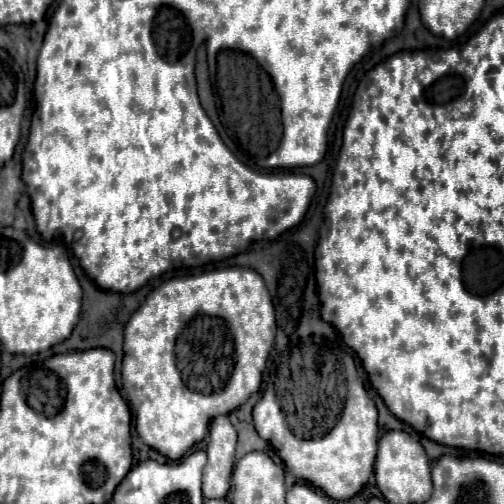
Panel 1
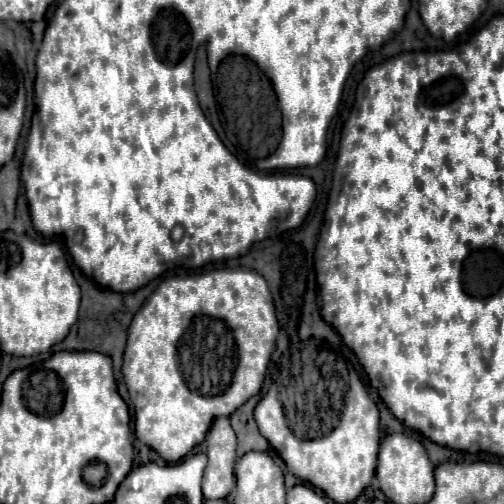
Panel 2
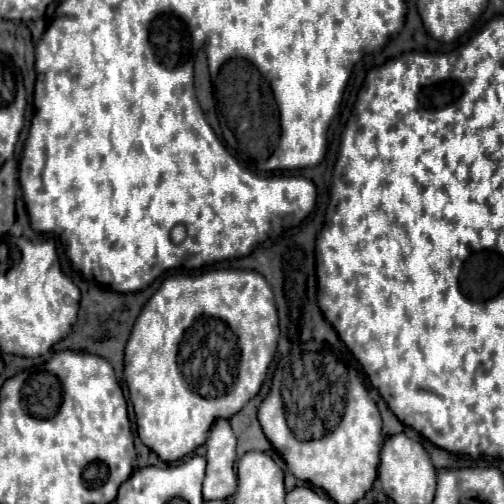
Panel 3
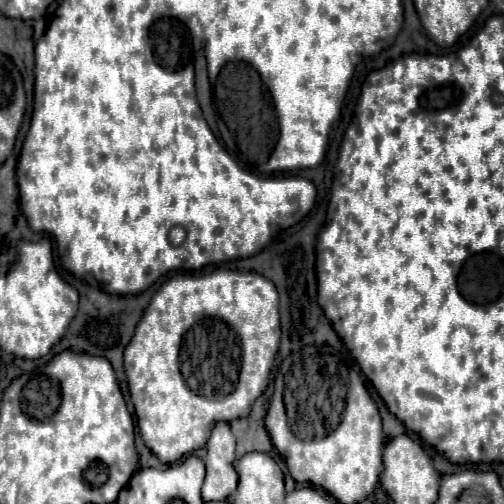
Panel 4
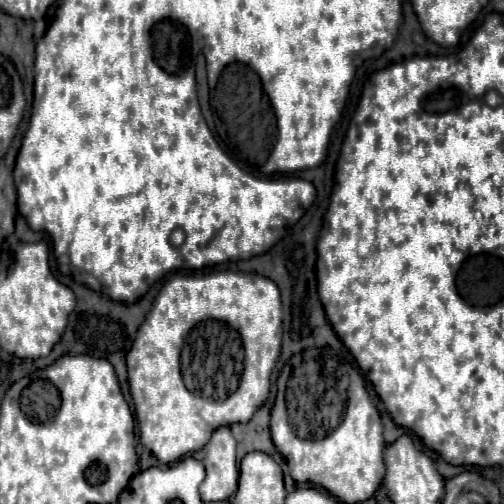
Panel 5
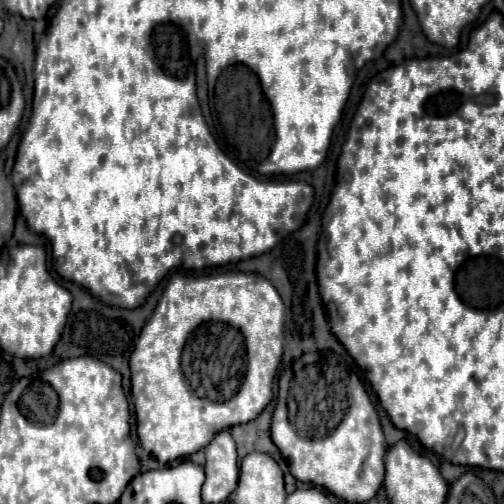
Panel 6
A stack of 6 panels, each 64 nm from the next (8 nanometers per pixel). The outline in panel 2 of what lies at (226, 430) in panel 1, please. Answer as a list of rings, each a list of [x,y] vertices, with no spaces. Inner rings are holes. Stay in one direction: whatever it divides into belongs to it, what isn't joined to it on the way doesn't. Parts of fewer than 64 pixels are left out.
[[[228,418],[214,420],[208,436],[208,466],[204,470],[202,494],[206,500],[226,498],[236,486],[234,462],[236,462],[236,434]]]

